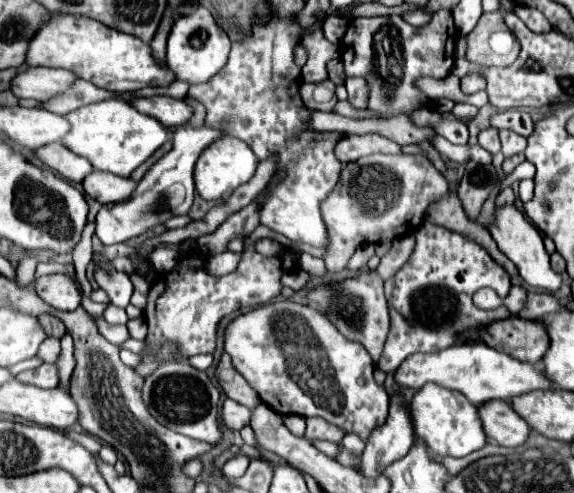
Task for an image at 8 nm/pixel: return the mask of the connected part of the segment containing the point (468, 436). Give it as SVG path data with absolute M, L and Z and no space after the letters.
M425 384L413 396L409 406L415 422L415 436L423 438L433 454L463 458L487 444L487 434L483 432L483 422L479 420L479 406L471 404L461 392L439 384Z

